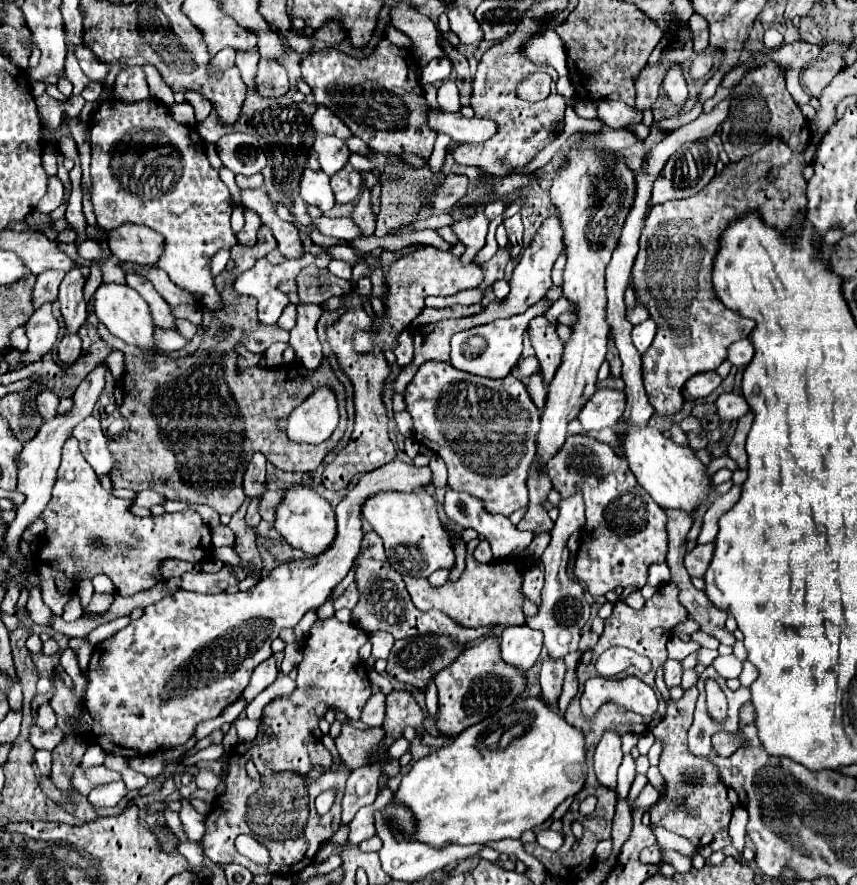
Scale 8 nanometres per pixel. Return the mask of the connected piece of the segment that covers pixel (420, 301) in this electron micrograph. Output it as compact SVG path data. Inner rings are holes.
M420 246L418 250L402 256L394 264L384 268L384 316L374 314L374 324L370 332L356 332L352 336L354 350L358 354L368 354L376 348L394 350L398 344L398 336L402 330L424 310L424 298L426 296L452 296L462 290L478 288L484 280L484 272L480 266L474 264L462 264L460 258L456 258L452 252L436 250L434 246Z

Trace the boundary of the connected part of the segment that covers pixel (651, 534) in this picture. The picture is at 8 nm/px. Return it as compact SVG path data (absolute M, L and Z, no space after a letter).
M576 434L576 436L568 436L560 454L550 458L546 468L548 468L548 476L552 480L552 486L560 492L562 498L568 498L570 494L574 494L576 488L580 488L584 494L584 502L586 502L584 540L576 554L574 574L588 584L588 592L592 596L604 596L606 592L614 590L616 586L644 588L644 584L648 580L648 568L652 564L664 562L666 554L668 554L666 512L652 500L650 494L644 494L644 488L636 482L636 478L632 478L632 472L628 470L628 462L618 458L608 444L602 444L602 442L596 442L594 438Z

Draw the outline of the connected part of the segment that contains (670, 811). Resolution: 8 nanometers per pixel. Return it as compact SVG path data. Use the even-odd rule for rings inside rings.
M698 688L684 690L684 696L676 702L678 716L666 716L660 724L652 728L654 738L662 742L662 754L660 754L660 774L666 778L666 796L650 810L652 826L664 826L670 832L676 832L684 838L688 838L694 846L702 848L712 842L714 834L728 826L732 816L732 804L728 800L728 788L724 782L720 782L720 774L716 774L716 768L706 758L700 758L696 754L688 754L688 728L692 726L692 714L698 698ZM672 798L684 798L684 806L674 806Z

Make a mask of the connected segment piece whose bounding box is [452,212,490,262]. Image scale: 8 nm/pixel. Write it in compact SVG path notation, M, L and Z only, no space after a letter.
M478 212L472 220L462 220L458 222L454 228L454 232L458 234L460 242L466 244L466 252L462 254L464 262L472 262L472 258L482 250L482 246L486 244L486 232L488 232L488 218L484 212Z

